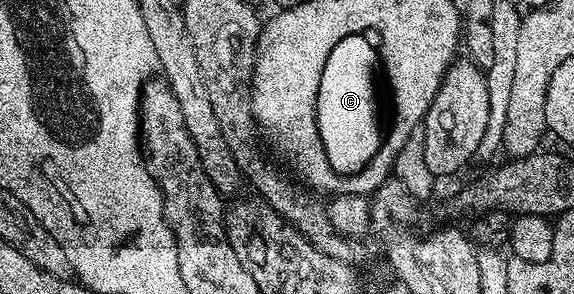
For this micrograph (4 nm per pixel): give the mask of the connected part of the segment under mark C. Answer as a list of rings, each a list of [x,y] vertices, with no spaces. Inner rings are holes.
[[[356,38],[346,39],[338,50],[331,54],[330,66],[326,66],[326,78],[322,79],[322,114],[326,114],[326,150],[321,157],[324,162],[330,165],[328,168],[329,176],[348,176],[358,178],[378,154],[382,154],[382,146],[390,142],[390,134],[394,134],[393,118],[396,112],[388,112],[392,108],[401,106],[399,97],[391,91],[386,95],[386,102],[374,94],[374,86],[378,86],[378,66],[374,66],[374,50],[370,46],[362,46],[362,40]]]

